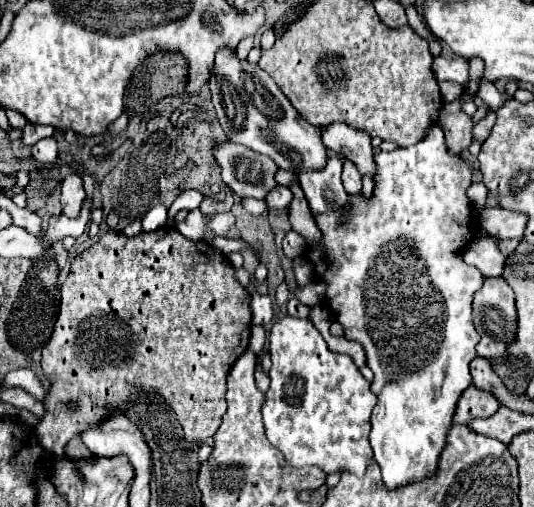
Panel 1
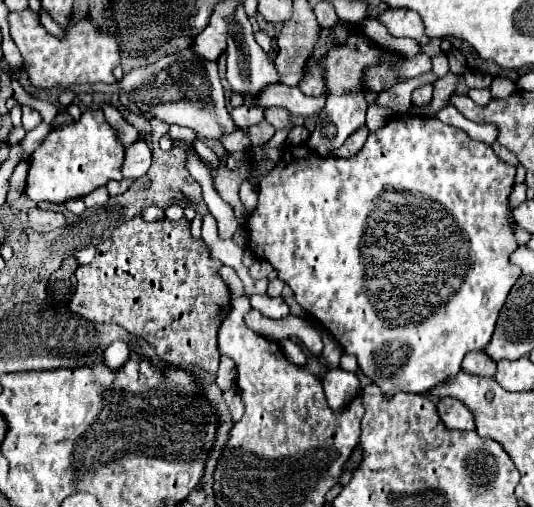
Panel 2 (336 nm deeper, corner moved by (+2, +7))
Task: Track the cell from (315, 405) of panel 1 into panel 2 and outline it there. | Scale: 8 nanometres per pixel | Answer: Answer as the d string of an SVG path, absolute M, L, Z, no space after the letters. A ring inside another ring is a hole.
M250 296L250 304L252 308L260 310L264 316L268 318L286 318L290 312L288 312L288 306L282 298L270 298L270 296Z

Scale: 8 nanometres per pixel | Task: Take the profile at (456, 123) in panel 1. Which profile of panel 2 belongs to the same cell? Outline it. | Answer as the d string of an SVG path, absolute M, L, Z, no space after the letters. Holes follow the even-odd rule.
M424 84L412 94L414 106L426 106L426 104L430 104L430 100L432 100L432 84Z

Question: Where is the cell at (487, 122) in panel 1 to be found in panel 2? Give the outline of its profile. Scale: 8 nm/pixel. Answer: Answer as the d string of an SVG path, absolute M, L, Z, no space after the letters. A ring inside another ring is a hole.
M484 88L484 90L470 90L468 96L470 96L478 106L488 106L488 104L492 102L492 94L490 94L488 88Z

